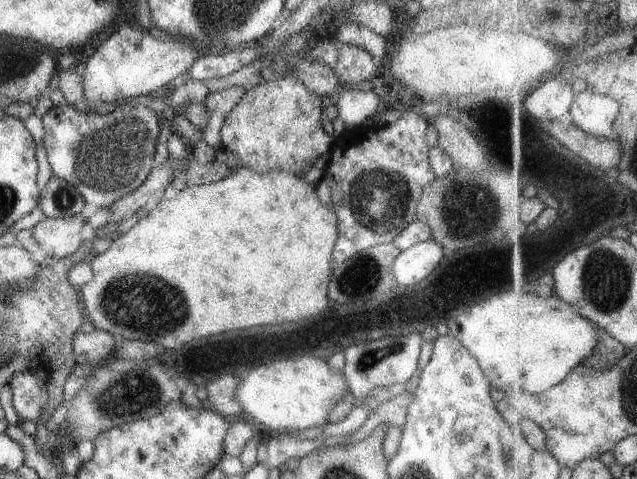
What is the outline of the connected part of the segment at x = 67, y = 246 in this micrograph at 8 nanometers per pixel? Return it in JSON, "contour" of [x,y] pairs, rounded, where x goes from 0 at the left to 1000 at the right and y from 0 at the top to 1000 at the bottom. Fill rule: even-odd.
{"contour":[[[126,443],[108,455],[71,455],[47,478],[47,493],[78,547],[100,539],[121,520],[132,466]]]}

